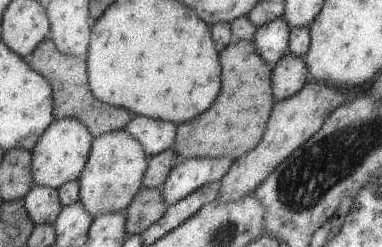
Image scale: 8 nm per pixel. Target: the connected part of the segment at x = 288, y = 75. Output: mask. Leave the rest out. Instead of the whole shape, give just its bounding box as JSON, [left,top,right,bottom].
[270,52,309,100]

